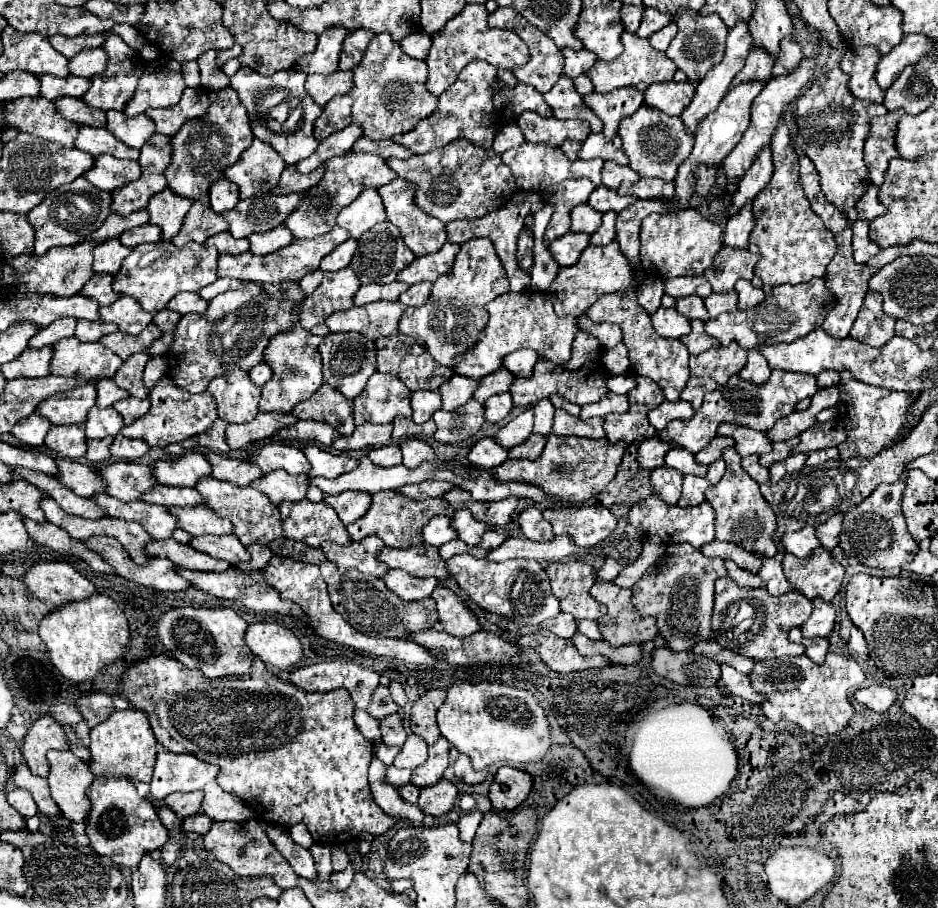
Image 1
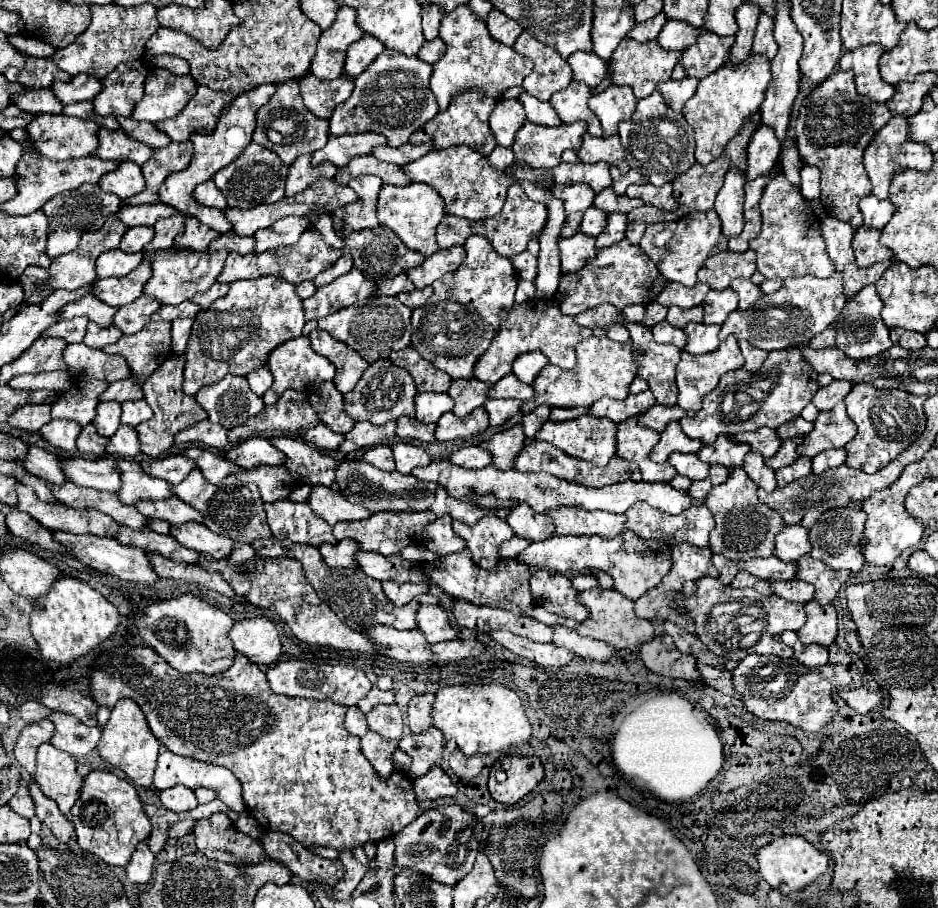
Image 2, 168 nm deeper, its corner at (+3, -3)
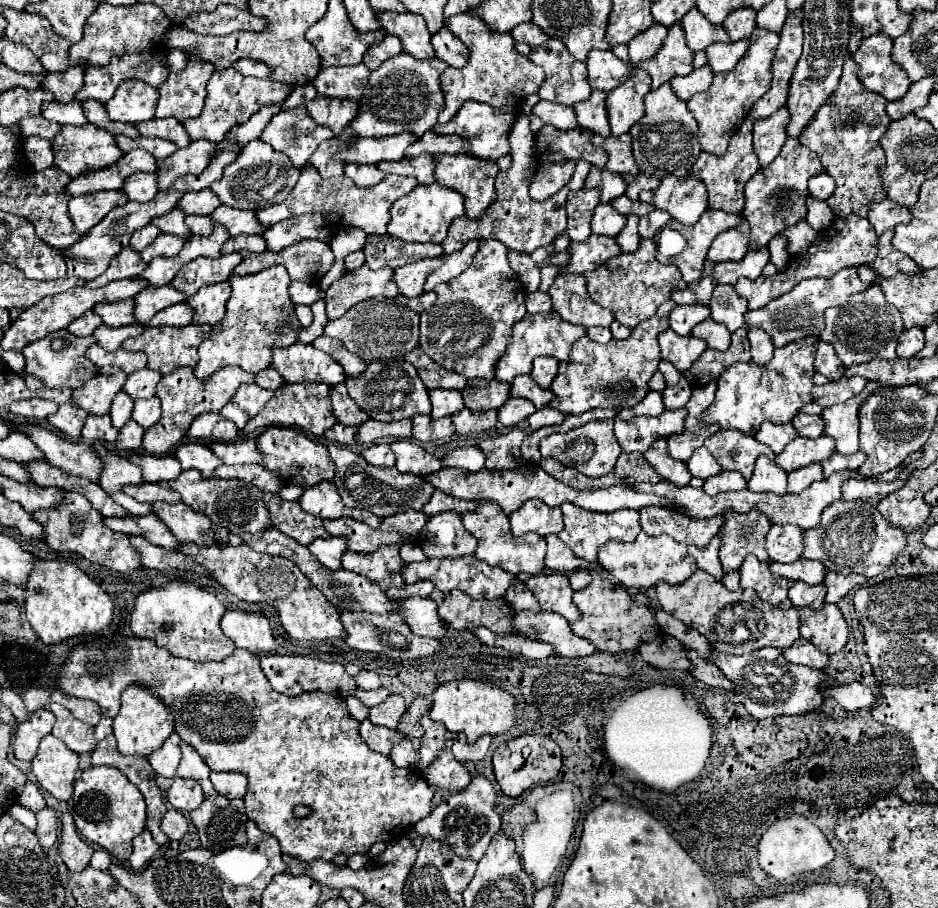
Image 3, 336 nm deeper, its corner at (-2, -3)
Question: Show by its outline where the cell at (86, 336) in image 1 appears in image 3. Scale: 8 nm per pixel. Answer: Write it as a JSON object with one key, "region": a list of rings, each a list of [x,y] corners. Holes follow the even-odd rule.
{"region":[[[102,324],[102,326],[98,326],[98,328],[94,330],[94,336],[96,336],[96,340],[98,340],[98,344],[100,344],[102,348],[114,352],[114,350],[118,350],[118,348],[122,346],[122,342],[124,342],[126,338],[140,336],[142,332],[144,332],[144,326],[140,326],[140,324],[138,324],[138,326],[136,326],[136,324],[132,324],[132,326],[122,326],[122,328],[110,328],[110,326]]]}

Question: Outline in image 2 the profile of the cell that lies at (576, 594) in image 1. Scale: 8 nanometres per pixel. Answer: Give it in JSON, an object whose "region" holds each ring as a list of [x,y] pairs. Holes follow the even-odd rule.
{"region":[[[535,570],[531,576],[531,594],[535,602],[547,612],[567,616],[579,622],[589,618],[589,610],[577,600],[577,590],[563,574]]]}

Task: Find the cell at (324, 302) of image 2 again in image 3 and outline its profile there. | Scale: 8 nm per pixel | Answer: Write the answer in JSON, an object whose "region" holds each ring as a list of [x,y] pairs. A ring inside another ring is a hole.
{"region":[[[368,264],[346,272],[338,282],[334,282],[326,292],[326,314],[330,320],[346,314],[354,304],[374,298],[386,296],[394,298],[400,290],[394,282],[392,268],[372,270]]]}

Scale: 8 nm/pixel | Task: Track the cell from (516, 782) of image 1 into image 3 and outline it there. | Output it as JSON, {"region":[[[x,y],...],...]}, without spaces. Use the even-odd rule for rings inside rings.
{"region":[[[522,734],[518,738],[512,738],[504,744],[500,744],[494,752],[492,762],[494,762],[496,782],[500,784],[502,792],[506,796],[516,798],[522,792],[526,792],[538,784],[546,784],[546,782],[554,780],[556,774],[560,772],[560,766],[562,766],[562,752],[560,752],[560,746],[548,736]]]}

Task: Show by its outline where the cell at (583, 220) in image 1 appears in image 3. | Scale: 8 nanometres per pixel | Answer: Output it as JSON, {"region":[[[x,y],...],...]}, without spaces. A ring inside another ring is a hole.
{"region":[[[598,204],[592,218],[592,232],[604,236],[618,236],[626,226],[626,216],[616,212],[610,204]]]}

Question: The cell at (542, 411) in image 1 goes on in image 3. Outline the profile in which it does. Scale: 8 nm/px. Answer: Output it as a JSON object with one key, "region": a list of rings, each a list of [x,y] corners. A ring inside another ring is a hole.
{"region":[[[544,406],[540,410],[536,410],[534,414],[528,416],[528,424],[530,424],[530,430],[538,430],[542,426],[558,426],[564,422],[564,414],[552,406]]]}

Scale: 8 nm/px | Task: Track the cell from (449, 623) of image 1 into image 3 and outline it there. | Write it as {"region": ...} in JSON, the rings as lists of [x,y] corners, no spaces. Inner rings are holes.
{"region":[[[406,598],[406,600],[396,600],[400,606],[398,616],[402,618],[404,624],[410,626],[410,630],[416,636],[426,636],[426,638],[436,638],[442,640],[446,634],[446,628],[438,616],[438,606],[430,598]]]}

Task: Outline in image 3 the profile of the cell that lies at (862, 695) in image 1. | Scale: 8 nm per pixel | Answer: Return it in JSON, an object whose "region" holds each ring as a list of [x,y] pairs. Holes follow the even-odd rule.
{"region":[[[850,682],[850,684],[842,684],[842,686],[828,686],[826,692],[844,710],[850,710],[850,712],[860,710],[860,708],[872,708],[872,704],[876,702],[876,696],[872,694],[872,690],[860,682]]]}

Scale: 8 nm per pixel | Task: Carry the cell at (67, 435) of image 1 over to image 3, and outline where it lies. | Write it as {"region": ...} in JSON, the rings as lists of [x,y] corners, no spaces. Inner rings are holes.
{"region":[[[66,402],[66,404],[62,404],[62,406],[58,408],[56,414],[52,414],[52,416],[48,418],[48,422],[50,422],[54,428],[58,428],[60,432],[64,432],[68,438],[78,440],[86,416],[88,416],[86,410],[74,406],[74,404],[70,404],[70,402]]]}

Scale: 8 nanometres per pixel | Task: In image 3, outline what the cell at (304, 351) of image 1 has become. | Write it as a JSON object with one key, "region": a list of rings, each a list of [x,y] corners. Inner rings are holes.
{"region":[[[300,342],[288,348],[274,348],[270,366],[278,370],[286,382],[328,382],[336,386],[346,380],[344,368],[336,360]]]}

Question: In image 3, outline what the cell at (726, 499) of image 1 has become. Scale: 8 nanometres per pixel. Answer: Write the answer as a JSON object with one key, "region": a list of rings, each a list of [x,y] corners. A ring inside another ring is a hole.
{"region":[[[752,510],[748,514],[724,514],[726,522],[722,526],[724,538],[720,548],[720,560],[722,568],[738,570],[746,558],[748,552],[764,550],[764,538],[770,530],[768,518],[764,514],[758,514],[758,510]]]}

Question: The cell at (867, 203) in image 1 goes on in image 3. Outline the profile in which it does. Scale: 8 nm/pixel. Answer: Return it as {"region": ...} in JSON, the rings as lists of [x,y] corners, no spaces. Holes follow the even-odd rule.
{"region":[[[884,200],[880,204],[872,204],[870,206],[870,214],[868,220],[874,228],[874,232],[880,236],[882,232],[886,232],[888,228],[894,228],[898,224],[908,224],[910,222],[910,210],[908,206],[900,206],[892,200]]]}

